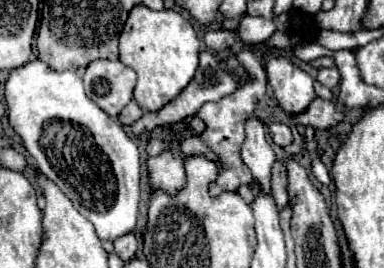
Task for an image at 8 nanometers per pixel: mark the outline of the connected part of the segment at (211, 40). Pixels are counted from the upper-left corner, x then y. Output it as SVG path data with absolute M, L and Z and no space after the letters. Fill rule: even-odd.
M215 29L215 31L207 31L205 37L203 37L207 49L211 51L225 51L229 49L235 41L233 41L233 33L231 31L221 31L221 29Z

